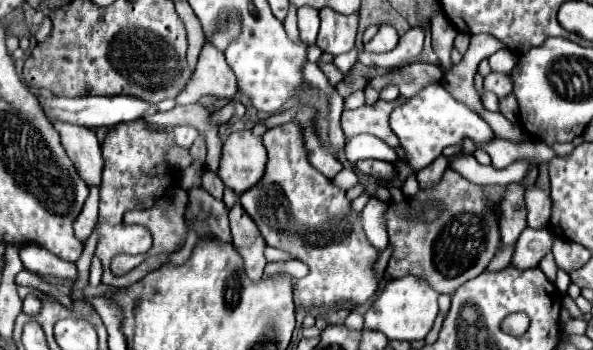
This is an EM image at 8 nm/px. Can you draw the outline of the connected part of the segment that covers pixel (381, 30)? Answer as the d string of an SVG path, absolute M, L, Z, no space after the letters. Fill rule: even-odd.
M382 22L382 24L378 24L378 34L368 44L364 44L364 50L368 50L368 52L388 52L388 50L394 48L398 38L400 36L398 36L396 28L388 22Z

